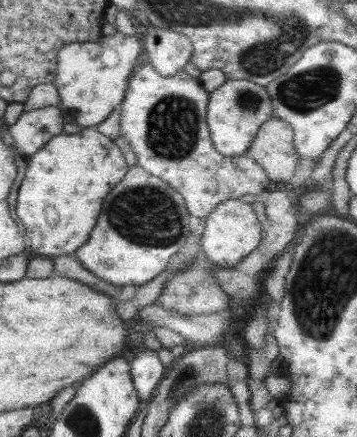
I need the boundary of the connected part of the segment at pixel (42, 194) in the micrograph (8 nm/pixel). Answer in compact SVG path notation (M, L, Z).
M95 126L82 128L76 135L61 134L51 138L36 155L32 155L18 193L16 217L24 225L24 235L32 251L42 257L74 256L78 247L82 247L90 237L104 197L128 171L129 167L118 145L99 133Z

